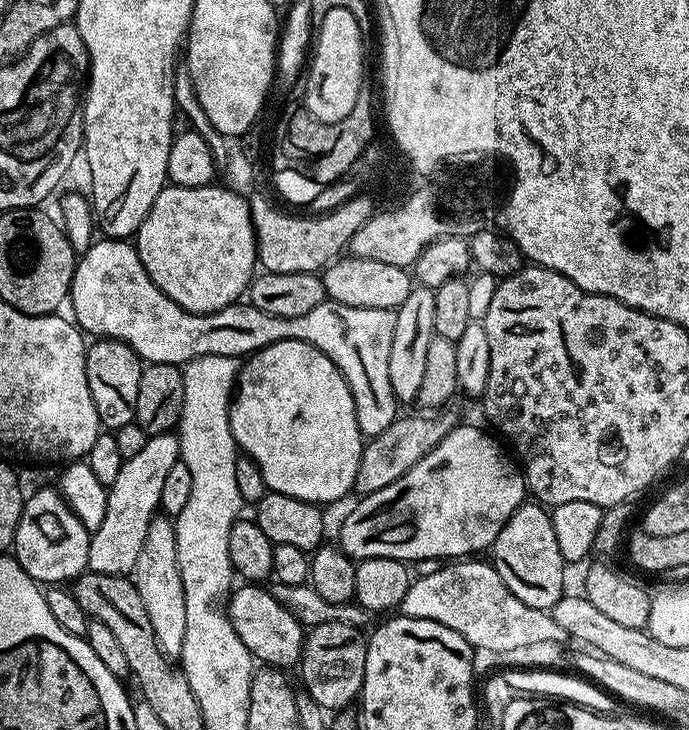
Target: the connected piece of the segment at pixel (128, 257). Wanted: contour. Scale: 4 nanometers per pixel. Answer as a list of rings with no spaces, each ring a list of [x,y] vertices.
[[[111,238],[97,239],[78,256],[71,304],[71,315],[81,332],[92,338],[121,340],[136,351],[141,361],[150,364],[183,366],[203,356],[247,358],[274,342],[301,340],[322,350],[344,376],[354,398],[358,430],[364,437],[382,434],[398,419],[398,401],[390,386],[390,346],[396,321],[391,308],[347,308],[326,298],[302,318],[262,314],[262,310],[247,302],[237,302],[217,312],[188,312],[158,290],[127,239]]]

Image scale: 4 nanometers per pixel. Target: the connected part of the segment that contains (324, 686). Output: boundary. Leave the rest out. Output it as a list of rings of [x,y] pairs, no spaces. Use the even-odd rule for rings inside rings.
[[[322,622],[322,626],[307,629],[298,665],[303,691],[325,710],[344,710],[355,705],[366,674],[367,649],[368,636],[346,622]]]

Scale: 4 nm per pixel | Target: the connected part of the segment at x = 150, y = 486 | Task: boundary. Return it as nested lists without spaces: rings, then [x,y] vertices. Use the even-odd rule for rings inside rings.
[[[163,432],[161,436],[150,436],[146,446],[142,446],[139,454],[125,460],[122,470],[118,470],[118,478],[110,486],[106,518],[102,518],[102,526],[91,533],[90,554],[88,555],[88,571],[98,574],[114,574],[128,576],[135,573],[138,554],[142,554],[142,546],[146,542],[146,530],[150,530],[150,522],[160,507],[162,486],[166,482],[166,474],[180,460],[180,437],[172,432]]]

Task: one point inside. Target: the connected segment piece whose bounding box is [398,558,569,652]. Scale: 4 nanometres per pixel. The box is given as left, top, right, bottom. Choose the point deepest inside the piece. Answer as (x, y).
(466, 594)

